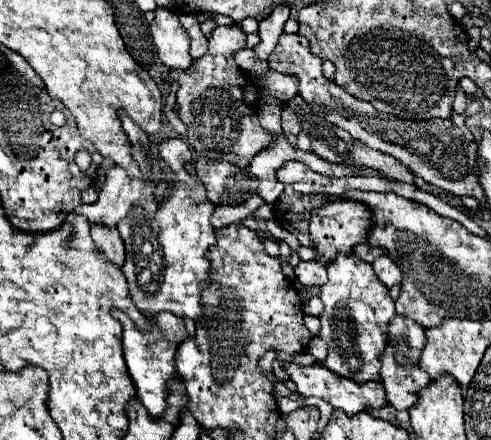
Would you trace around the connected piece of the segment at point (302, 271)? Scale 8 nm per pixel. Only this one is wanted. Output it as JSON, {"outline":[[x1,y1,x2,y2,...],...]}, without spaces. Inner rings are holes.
{"outline":[[299,262,295,276,303,286,323,286,327,282,327,270,321,262]]}

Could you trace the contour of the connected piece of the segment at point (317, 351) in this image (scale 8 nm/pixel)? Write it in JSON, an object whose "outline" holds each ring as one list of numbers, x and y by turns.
{"outline":[[317,336,309,344,309,352,315,356,315,360,325,360,327,358,327,344]]}

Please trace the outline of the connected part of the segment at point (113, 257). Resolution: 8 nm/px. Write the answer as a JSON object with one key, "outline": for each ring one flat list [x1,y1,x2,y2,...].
{"outline":[[93,222,91,224,91,236,95,240,95,246,99,248,99,252,111,260,115,266,123,266,125,260,125,246,123,240,119,236,119,232,115,228,109,228,101,222]]}

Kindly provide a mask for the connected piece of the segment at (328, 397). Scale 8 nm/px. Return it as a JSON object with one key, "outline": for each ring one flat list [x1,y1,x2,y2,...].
{"outline":[[285,364,285,372,289,374,289,378,295,382,297,392,301,396,313,396,313,398,321,398,329,404,333,404,335,408,345,410,347,416,355,416,367,408,383,408,387,406,387,398,385,398,385,390,381,382,365,382,365,384,357,384,351,378,343,378,343,376,335,376,335,372,331,372,329,368,321,368,317,364,313,366,297,366,297,364]]}

